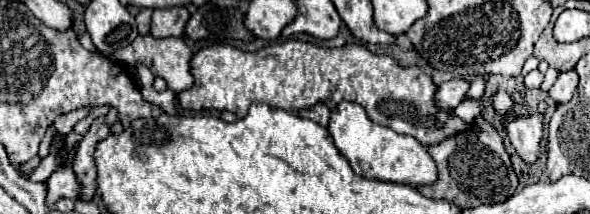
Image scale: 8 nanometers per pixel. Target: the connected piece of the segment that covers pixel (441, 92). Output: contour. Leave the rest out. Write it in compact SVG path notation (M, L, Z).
M465 80L443 82L437 86L435 102L439 108L455 108L463 100L467 90L469 90L469 82L465 82Z

